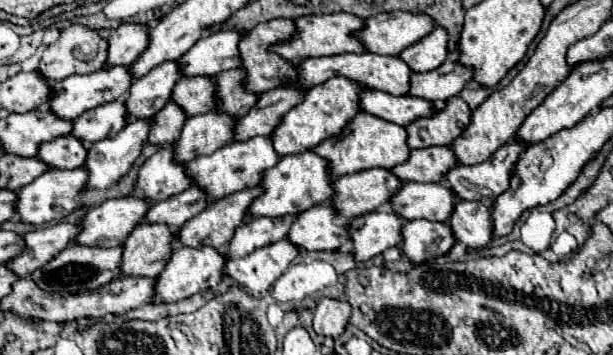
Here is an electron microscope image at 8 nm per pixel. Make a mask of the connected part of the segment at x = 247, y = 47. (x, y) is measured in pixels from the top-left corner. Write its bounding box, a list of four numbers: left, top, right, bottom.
[239,19,297,93]

